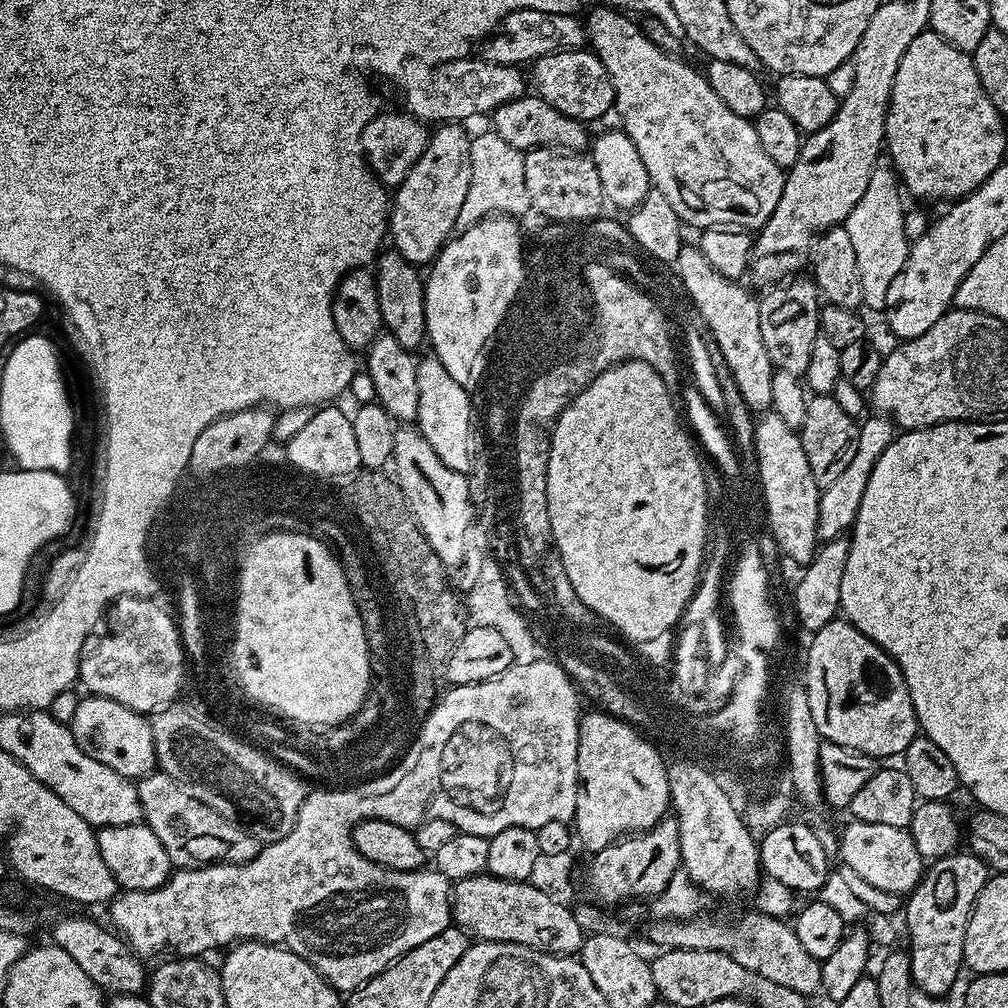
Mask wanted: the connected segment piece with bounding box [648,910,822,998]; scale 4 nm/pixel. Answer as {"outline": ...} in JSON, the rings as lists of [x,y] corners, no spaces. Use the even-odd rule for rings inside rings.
{"outline":[[[751,910],[736,916],[733,920],[655,920],[651,921],[648,936],[657,944],[657,949],[685,948],[686,950],[718,950],[730,954],[734,962],[786,986],[789,990],[798,990],[798,994],[812,998],[820,992],[822,970],[820,961],[815,960],[798,942],[798,934],[791,923],[778,917]]]}

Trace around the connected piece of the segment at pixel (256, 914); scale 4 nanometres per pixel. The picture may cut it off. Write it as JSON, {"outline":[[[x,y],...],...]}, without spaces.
{"outline":[[[549,658],[542,661],[530,662],[529,665],[512,663],[502,674],[498,674],[489,680],[483,680],[477,684],[457,684],[447,689],[449,692],[439,697],[431,705],[427,714],[427,720],[419,731],[419,743],[424,743],[420,748],[420,757],[411,761],[410,767],[405,771],[403,778],[392,790],[380,793],[373,791],[372,796],[363,796],[360,792],[347,792],[344,786],[326,786],[317,792],[309,791],[305,795],[302,806],[298,810],[296,825],[282,839],[276,840],[273,844],[264,844],[260,853],[250,862],[245,864],[206,864],[199,868],[182,868],[173,871],[168,880],[160,888],[149,892],[121,891],[116,899],[111,901],[112,924],[111,927],[123,939],[127,940],[129,948],[141,958],[156,956],[159,952],[164,954],[175,954],[180,958],[200,958],[203,952],[212,952],[215,948],[227,949],[237,942],[245,940],[260,940],[263,944],[279,944],[298,954],[310,966],[314,966],[329,984],[341,994],[351,994],[361,988],[370,978],[374,978],[383,968],[389,968],[400,956],[405,956],[414,946],[434,938],[434,934],[442,934],[444,928],[449,927],[453,919],[452,896],[453,889],[450,881],[435,870],[421,870],[418,872],[399,872],[378,866],[362,854],[352,844],[352,829],[362,820],[385,820],[394,822],[403,828],[414,830],[422,822],[435,820],[437,818],[457,818],[456,816],[492,816],[496,826],[522,826],[523,828],[537,829],[546,826],[546,822],[562,822],[568,824],[575,817],[576,803],[578,802],[578,742],[580,741],[580,718],[582,715],[581,697],[576,691],[576,685],[572,683],[568,673],[560,669],[555,659]]]}

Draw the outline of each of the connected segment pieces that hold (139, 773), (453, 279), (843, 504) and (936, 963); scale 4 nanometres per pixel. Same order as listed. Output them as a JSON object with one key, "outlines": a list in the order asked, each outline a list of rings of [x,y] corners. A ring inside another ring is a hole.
{"outlines":[[[[88,694],[81,699],[78,710],[74,710],[70,727],[80,749],[94,758],[94,762],[102,762],[102,766],[110,766],[110,770],[123,776],[139,778],[156,768],[154,736],[150,734],[148,721],[147,715],[130,710],[110,698]]],[[[489,215],[464,231],[457,231],[452,239],[441,248],[430,265],[424,285],[424,305],[426,306],[427,343],[432,343],[431,351],[446,366],[454,382],[466,385],[469,361],[488,333],[495,328],[497,320],[503,316],[504,308],[512,298],[516,285],[520,283],[520,257],[524,255],[525,241],[520,241],[520,228],[511,215]]],[[[872,414],[863,423],[859,425],[854,458],[851,459],[846,470],[820,493],[818,502],[818,541],[820,542],[837,540],[851,529],[852,524],[856,521],[858,506],[862,502],[862,494],[866,490],[866,482],[870,482],[874,462],[878,462],[878,458],[882,458],[886,446],[890,446],[893,442],[894,425],[887,416]]],[[[963,851],[931,861],[925,867],[924,876],[916,883],[915,890],[907,893],[906,903],[902,908],[906,940],[908,936],[912,943],[912,983],[919,991],[937,998],[949,995],[947,992],[955,986],[956,979],[960,976],[960,968],[965,967],[966,926],[978,894],[990,878],[988,865],[977,856]]]]}

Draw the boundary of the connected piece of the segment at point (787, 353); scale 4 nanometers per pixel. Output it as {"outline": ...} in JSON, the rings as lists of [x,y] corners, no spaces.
{"outline":[[[789,278],[776,282],[765,296],[759,297],[758,326],[762,326],[762,346],[770,354],[773,369],[803,377],[810,363],[814,338],[820,335],[820,310],[822,307],[818,289],[811,279]]]}

